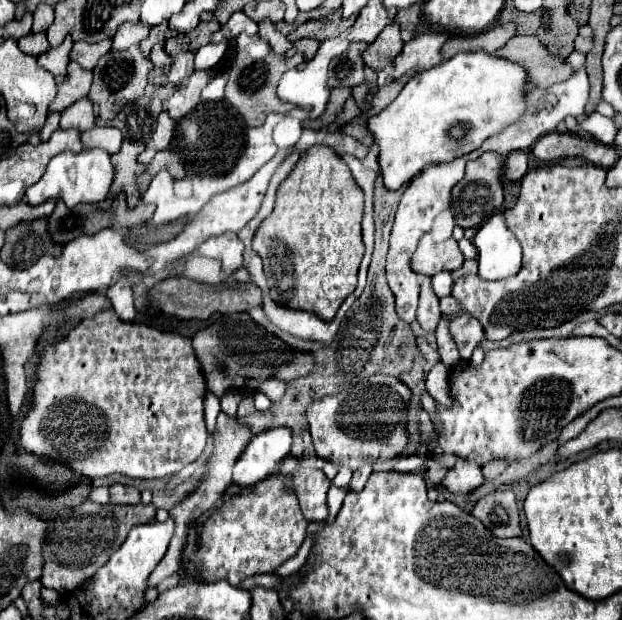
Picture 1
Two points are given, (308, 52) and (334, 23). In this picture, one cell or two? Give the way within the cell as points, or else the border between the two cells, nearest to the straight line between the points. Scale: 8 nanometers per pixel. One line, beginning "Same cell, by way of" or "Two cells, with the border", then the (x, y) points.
Two cells, with the border (293, 43), (298, 42), (303, 38), (317, 39), (320, 43)

